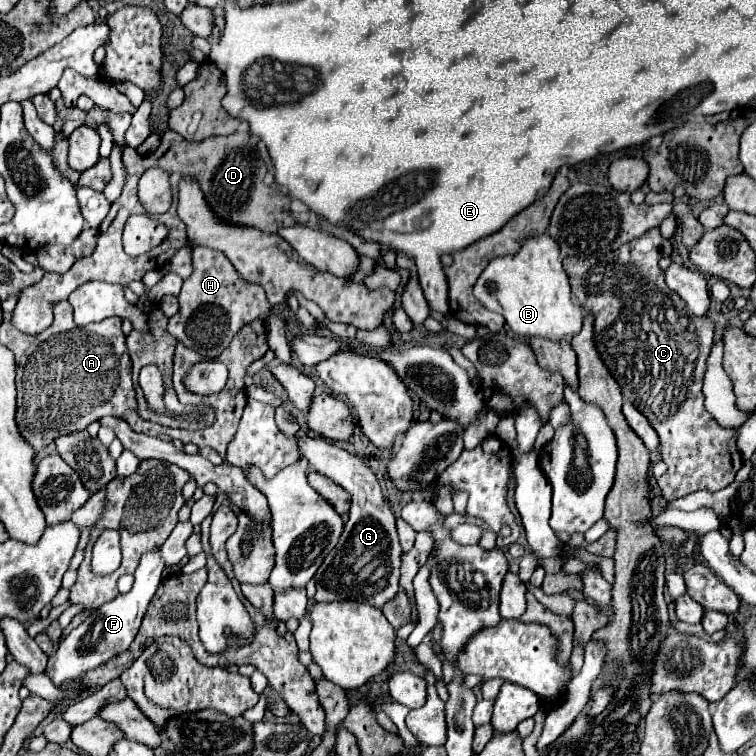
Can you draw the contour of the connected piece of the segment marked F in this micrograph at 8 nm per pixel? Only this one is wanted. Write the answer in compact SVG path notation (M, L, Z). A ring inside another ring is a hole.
M160 552L144 554L140 560L140 566L134 572L136 582L134 582L132 590L126 594L118 594L114 600L104 602L80 626L76 626L68 636L64 636L60 640L60 646L58 646L56 654L48 658L48 668L46 668L46 674L56 688L62 688L64 682L74 682L74 680L82 678L88 670L94 670L100 664L114 658L114 654L128 650L134 636L138 634L140 622L150 606L150 600L156 594L156 588L160 586L162 570L164 570L164 564L160 558ZM90 640L96 640L96 644L92 644Z

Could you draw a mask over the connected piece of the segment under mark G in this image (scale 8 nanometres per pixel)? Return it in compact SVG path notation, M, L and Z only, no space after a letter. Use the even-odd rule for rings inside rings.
M300 434L296 438L300 454L310 462L310 466L320 472L322 476L334 480L352 496L352 506L348 512L348 520L344 524L344 532L330 552L322 566L318 568L316 580L316 602L334 602L334 600L354 600L372 604L382 608L384 602L396 596L398 592L398 578L400 578L400 540L396 532L396 518L382 496L380 484L374 472L354 454L342 450L322 438L310 438Z

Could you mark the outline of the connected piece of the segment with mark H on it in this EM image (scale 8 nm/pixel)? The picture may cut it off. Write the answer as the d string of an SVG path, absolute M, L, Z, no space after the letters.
M210 248L192 250L192 274L184 280L178 296L180 310L168 320L168 334L190 350L198 350L202 356L218 356L236 332L248 322L268 314L268 300L260 284L250 284L236 274L236 268L228 258Z

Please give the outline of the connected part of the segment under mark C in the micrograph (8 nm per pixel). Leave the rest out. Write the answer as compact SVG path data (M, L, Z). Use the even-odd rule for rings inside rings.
M648 230L644 238L636 238L616 252L604 256L602 260L578 260L564 258L564 270L570 276L572 294L578 304L592 312L594 316L594 346L608 366L610 374L614 374L616 382L622 388L622 396L626 402L638 406L638 410L648 418L652 428L660 436L660 454L668 472L660 476L658 488L666 500L674 500L686 496L696 490L718 492L726 488L736 472L742 468L742 454L736 446L740 428L724 428L720 426L712 414L704 408L702 382L706 372L706 360L712 348L714 324L706 318L696 318L688 312L686 304L680 296L668 290L664 282L664 270L660 268L660 260L672 254L672 242L660 236L660 230ZM656 304L656 326L642 326L642 314L650 306Z

